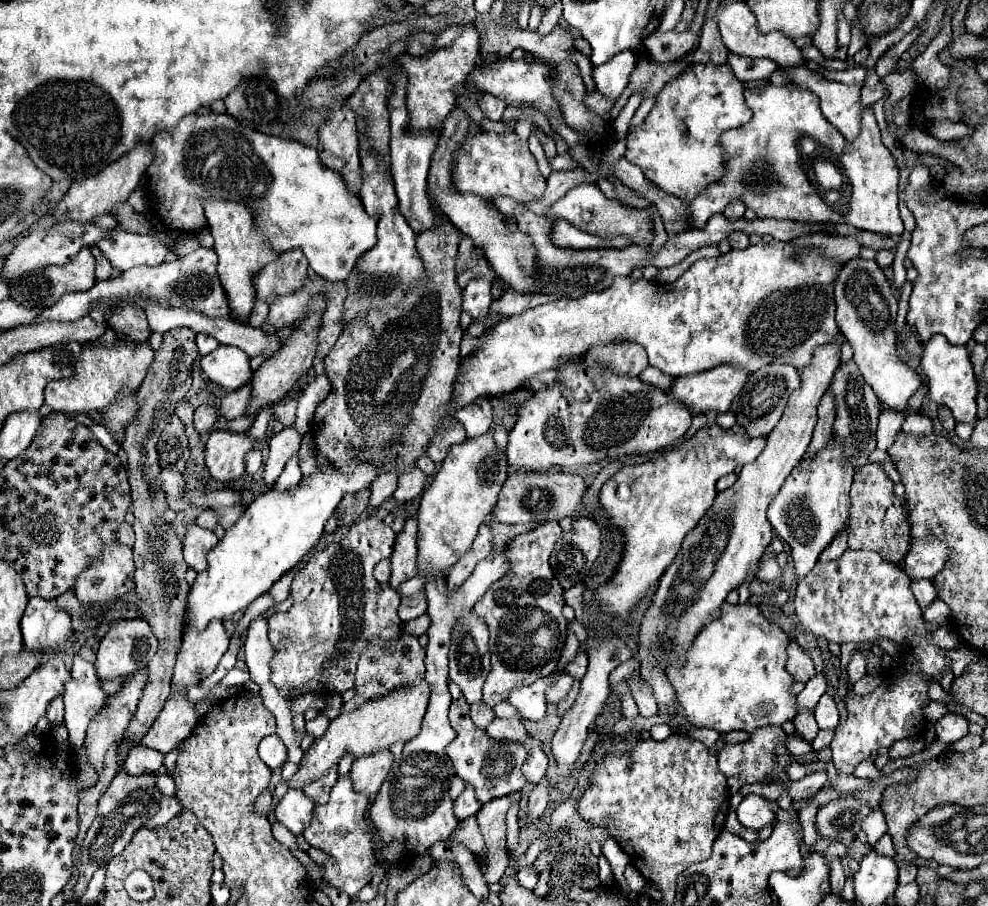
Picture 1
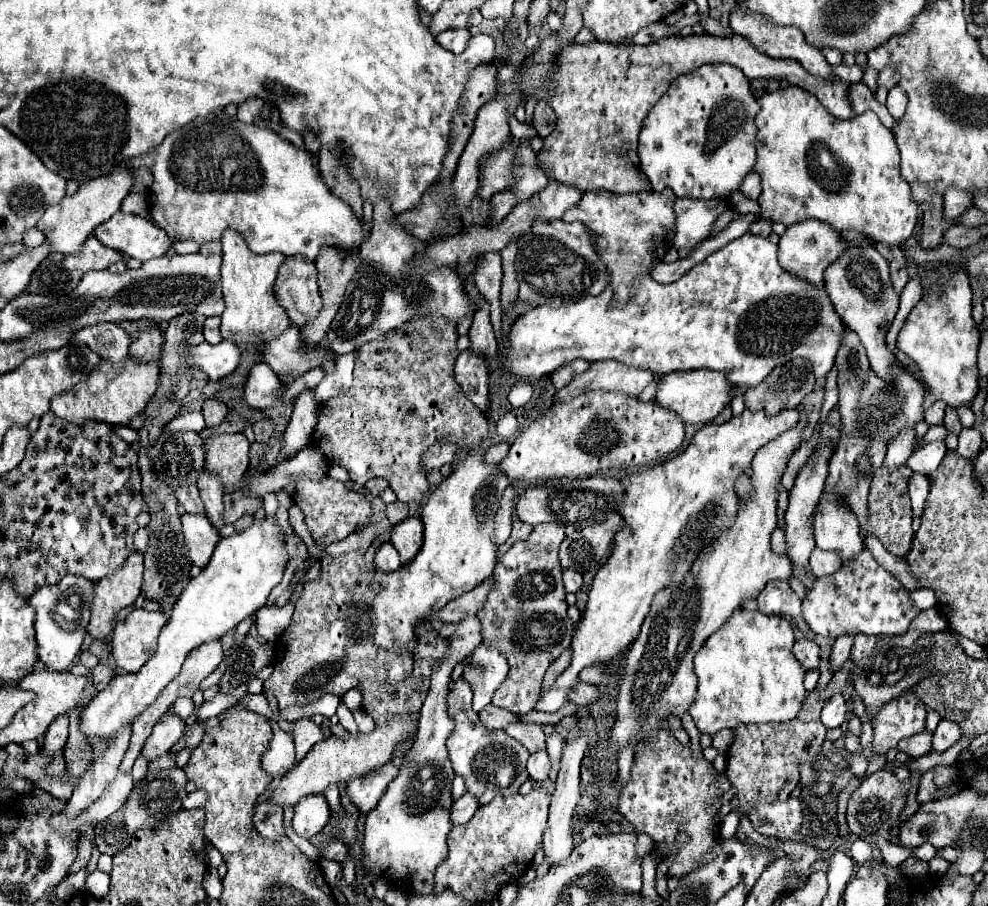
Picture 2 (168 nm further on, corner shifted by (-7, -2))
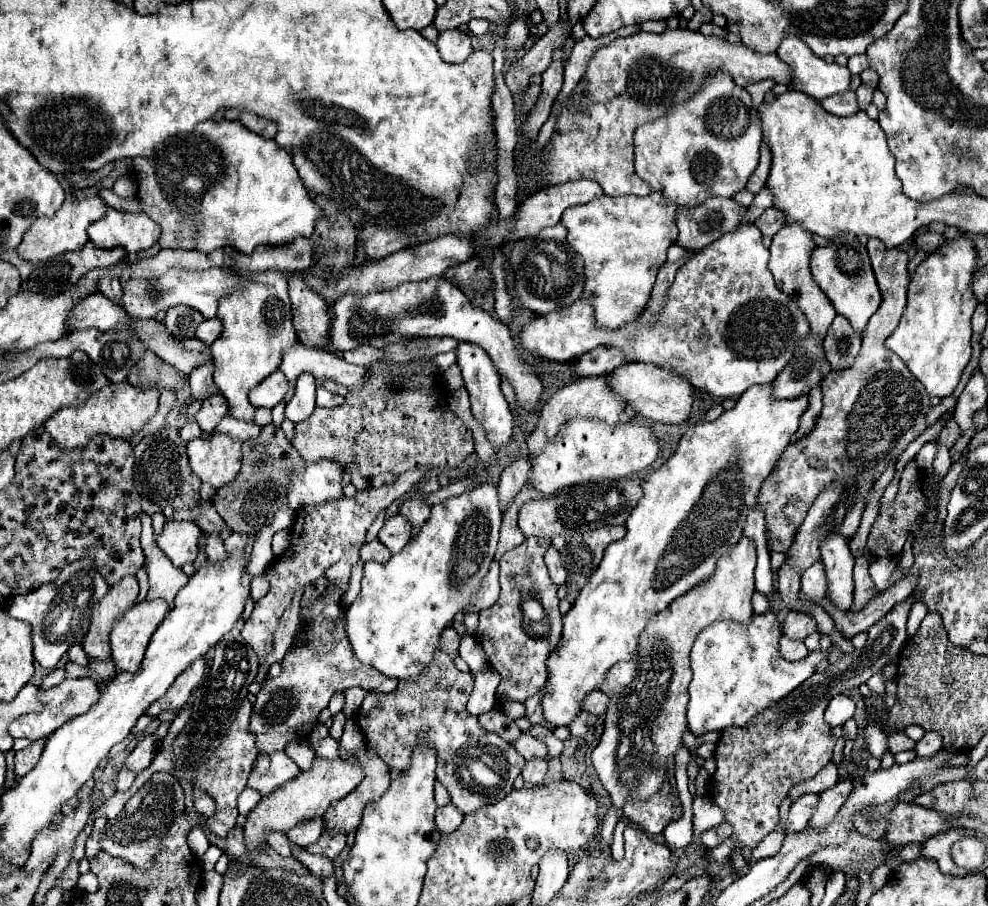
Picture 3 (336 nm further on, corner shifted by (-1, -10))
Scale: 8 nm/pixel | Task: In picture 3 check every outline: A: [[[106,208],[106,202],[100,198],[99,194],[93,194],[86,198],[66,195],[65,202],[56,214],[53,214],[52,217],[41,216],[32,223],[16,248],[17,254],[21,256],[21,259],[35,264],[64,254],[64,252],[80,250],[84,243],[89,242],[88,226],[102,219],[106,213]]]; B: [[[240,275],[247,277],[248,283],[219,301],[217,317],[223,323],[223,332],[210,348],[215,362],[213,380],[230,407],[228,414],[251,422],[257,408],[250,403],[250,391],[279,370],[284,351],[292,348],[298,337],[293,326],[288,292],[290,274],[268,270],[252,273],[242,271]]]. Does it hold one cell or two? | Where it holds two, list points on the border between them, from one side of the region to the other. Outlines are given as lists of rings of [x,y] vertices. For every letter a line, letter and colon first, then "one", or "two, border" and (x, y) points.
A: one
B: one

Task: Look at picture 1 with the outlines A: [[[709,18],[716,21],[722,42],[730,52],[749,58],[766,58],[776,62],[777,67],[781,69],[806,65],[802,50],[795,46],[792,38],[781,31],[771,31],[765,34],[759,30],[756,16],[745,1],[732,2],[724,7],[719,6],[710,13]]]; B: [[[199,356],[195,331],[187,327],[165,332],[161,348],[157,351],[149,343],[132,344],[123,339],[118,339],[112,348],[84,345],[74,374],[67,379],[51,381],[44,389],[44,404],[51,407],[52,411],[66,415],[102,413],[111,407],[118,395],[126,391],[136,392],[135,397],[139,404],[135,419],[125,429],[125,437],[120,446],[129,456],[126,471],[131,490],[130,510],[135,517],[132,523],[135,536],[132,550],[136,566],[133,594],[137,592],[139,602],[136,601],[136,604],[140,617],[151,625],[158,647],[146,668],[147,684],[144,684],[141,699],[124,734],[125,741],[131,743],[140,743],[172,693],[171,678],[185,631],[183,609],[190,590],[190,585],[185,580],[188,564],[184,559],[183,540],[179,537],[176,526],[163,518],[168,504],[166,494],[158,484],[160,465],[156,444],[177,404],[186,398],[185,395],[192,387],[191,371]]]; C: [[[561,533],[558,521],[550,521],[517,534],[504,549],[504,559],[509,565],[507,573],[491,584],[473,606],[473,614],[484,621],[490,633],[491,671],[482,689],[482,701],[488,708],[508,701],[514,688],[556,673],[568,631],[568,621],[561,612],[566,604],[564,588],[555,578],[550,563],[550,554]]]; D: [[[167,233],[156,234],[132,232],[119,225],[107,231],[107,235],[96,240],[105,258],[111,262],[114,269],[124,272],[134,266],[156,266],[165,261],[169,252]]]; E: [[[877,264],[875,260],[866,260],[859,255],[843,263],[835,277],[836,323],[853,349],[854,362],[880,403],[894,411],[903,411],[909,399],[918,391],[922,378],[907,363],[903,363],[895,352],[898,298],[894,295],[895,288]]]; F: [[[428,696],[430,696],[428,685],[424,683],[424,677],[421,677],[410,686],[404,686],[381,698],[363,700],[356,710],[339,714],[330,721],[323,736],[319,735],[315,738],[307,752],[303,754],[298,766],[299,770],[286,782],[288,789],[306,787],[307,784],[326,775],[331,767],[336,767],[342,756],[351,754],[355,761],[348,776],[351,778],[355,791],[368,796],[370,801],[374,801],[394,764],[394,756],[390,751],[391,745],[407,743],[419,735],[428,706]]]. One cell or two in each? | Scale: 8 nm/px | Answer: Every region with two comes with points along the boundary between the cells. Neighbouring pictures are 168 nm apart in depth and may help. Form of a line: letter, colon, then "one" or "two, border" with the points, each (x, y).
A: one
B: two, border (154, 351), (150, 365), (136, 391)
C: one
D: one
E: one
F: two, border (389, 749), (362, 755), (355, 759)

